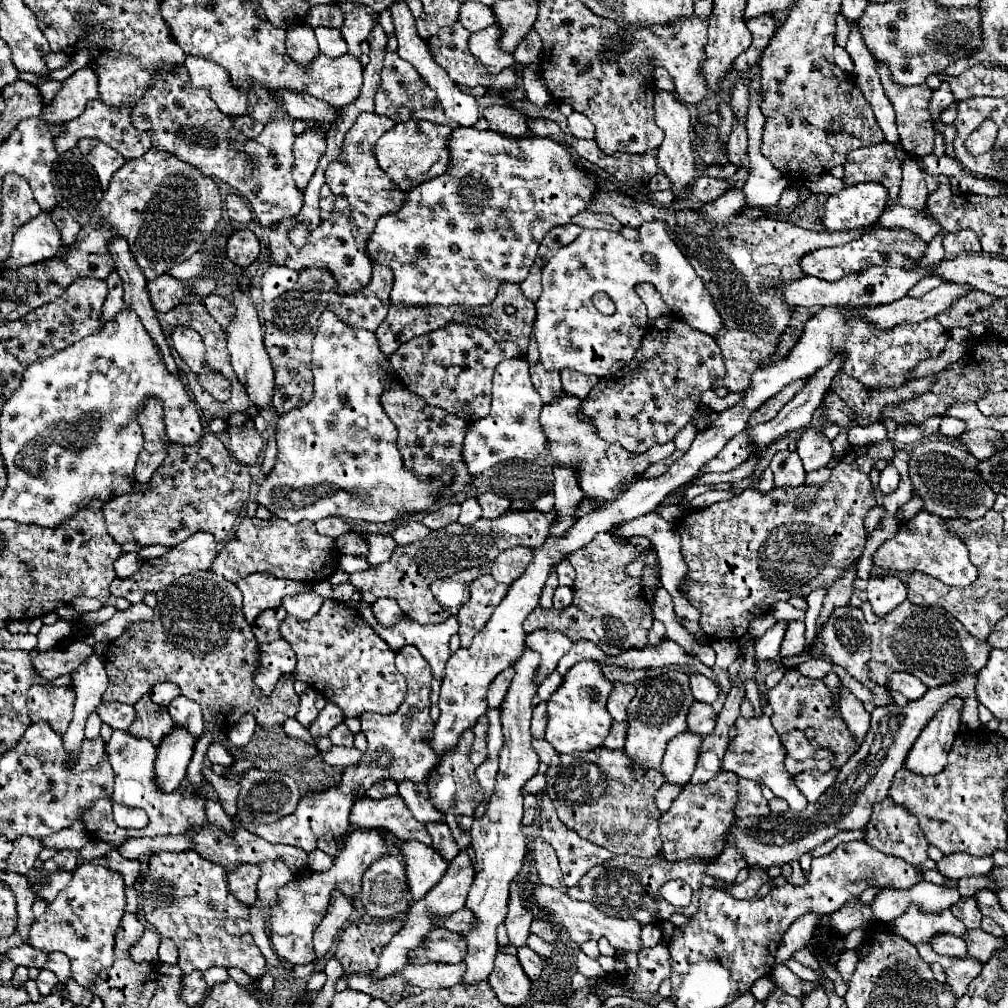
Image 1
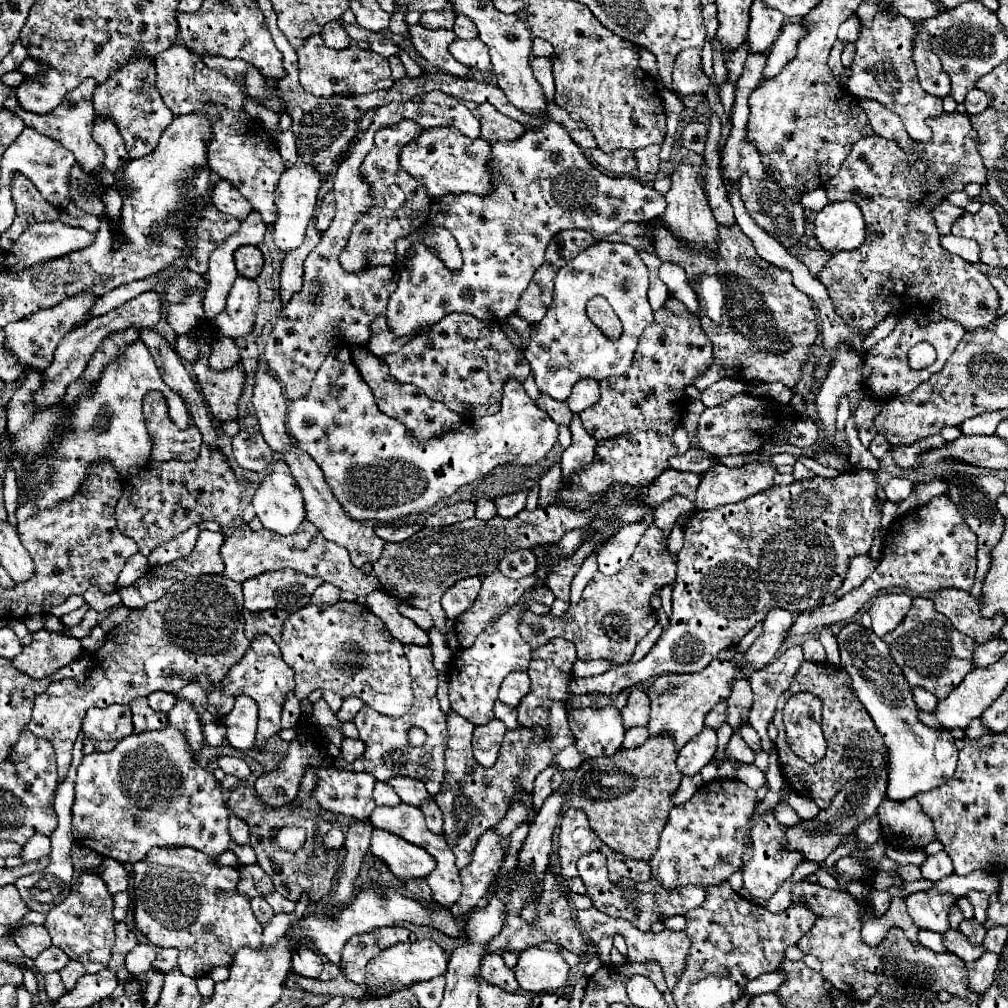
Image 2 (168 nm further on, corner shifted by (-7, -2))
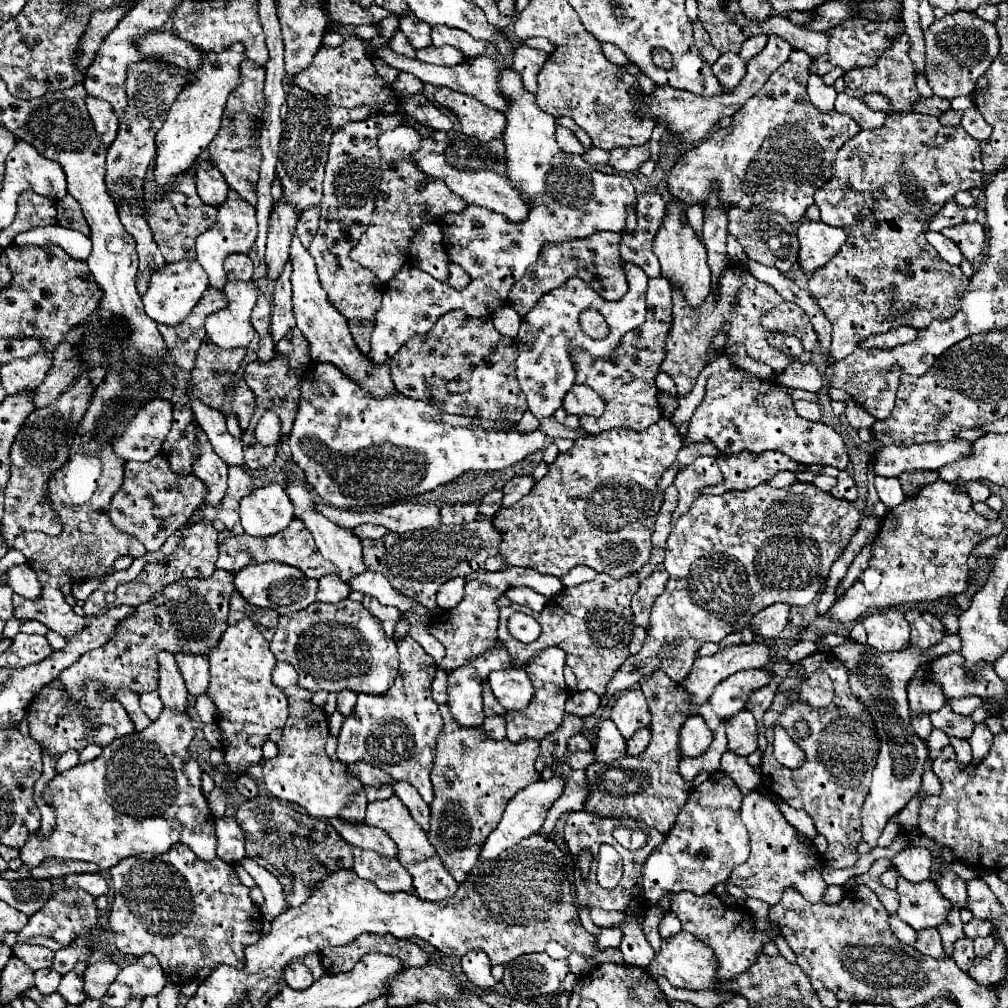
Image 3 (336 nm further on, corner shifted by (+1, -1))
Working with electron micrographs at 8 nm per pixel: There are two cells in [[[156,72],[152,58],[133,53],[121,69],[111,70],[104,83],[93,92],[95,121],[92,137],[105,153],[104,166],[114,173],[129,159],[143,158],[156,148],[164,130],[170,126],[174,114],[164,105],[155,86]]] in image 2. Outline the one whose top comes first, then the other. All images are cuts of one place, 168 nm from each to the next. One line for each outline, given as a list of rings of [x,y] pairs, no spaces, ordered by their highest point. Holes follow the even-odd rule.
[[[133,53],[121,69],[111,70],[108,79],[97,84],[93,92],[95,115],[115,118],[129,159],[143,158],[152,153],[175,116],[168,106],[164,105],[163,98],[156,89],[155,79],[153,59],[142,53]]]
[[[95,115],[92,137],[104,150],[104,166],[107,170],[114,173],[120,166],[127,165],[128,152],[116,126],[115,118]]]

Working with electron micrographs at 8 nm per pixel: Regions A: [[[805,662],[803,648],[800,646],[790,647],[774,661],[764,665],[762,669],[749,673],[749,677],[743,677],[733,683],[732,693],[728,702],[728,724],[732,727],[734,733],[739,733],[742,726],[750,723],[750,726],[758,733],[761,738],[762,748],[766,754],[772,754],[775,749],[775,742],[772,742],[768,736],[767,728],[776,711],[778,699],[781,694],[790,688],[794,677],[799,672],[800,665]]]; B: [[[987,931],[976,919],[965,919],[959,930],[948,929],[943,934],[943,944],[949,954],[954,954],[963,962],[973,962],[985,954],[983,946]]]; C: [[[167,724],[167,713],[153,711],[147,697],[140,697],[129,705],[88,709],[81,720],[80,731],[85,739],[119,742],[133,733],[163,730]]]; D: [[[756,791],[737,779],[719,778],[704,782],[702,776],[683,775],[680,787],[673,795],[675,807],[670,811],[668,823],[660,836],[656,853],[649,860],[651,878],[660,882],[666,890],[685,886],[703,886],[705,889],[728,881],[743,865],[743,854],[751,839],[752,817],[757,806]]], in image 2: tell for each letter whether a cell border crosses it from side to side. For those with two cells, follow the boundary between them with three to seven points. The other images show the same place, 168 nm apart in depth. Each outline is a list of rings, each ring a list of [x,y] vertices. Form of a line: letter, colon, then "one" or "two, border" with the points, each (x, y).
A: two, border (746, 677), (754, 699), (749, 710), (748, 721)
B: two, border (958, 931), (972, 945), (982, 944)
C: two, border (129, 705), (132, 719), (134, 732)
D: two, border (705, 783), (686, 800), (675, 805)

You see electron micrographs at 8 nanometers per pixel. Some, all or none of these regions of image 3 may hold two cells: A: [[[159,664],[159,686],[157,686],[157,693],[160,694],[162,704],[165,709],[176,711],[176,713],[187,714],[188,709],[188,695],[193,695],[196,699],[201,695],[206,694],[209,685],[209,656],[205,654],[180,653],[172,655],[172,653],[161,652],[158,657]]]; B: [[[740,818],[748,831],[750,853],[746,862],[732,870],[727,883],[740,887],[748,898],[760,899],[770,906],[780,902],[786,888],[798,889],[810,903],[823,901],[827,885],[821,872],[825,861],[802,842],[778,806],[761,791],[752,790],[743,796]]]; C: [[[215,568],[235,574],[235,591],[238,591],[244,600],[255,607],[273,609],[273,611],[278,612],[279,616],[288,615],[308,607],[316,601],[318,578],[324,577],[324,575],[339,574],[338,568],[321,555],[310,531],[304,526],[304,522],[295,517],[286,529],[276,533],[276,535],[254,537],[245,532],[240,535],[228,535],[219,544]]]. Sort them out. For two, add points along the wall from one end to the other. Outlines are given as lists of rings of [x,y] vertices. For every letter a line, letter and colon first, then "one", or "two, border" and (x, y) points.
A: two, border (175, 656), (175, 663), (188, 694)
B: one
C: two, border (234, 573), (252, 563), (274, 560), (295, 566), (307, 576), (314, 577), (317, 580)

